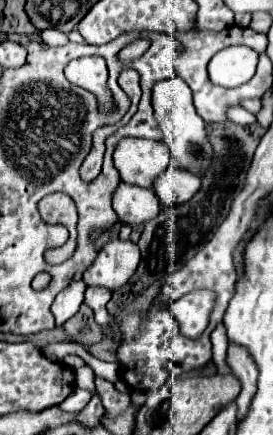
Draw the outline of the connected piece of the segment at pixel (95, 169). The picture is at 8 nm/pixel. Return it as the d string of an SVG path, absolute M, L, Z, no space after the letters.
M95 136L95 146L89 152L89 156L85 158L83 166L81 166L81 178L87 180L87 182L93 180L99 174L99 170L101 170L101 162L103 162L103 140L105 140L105 136Z

